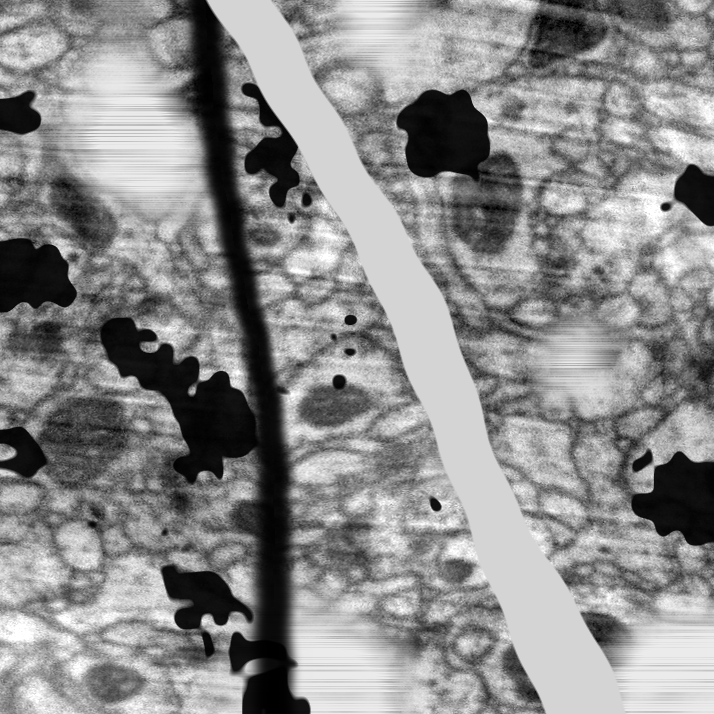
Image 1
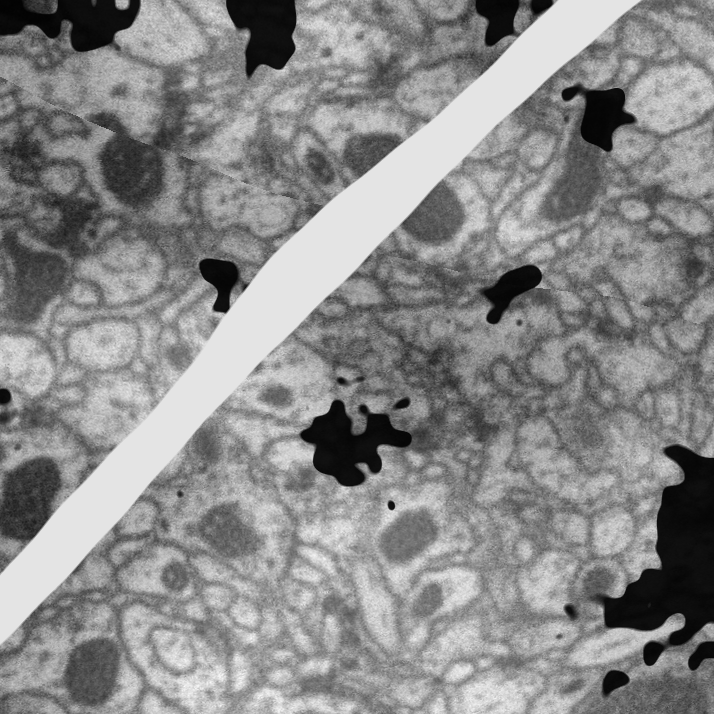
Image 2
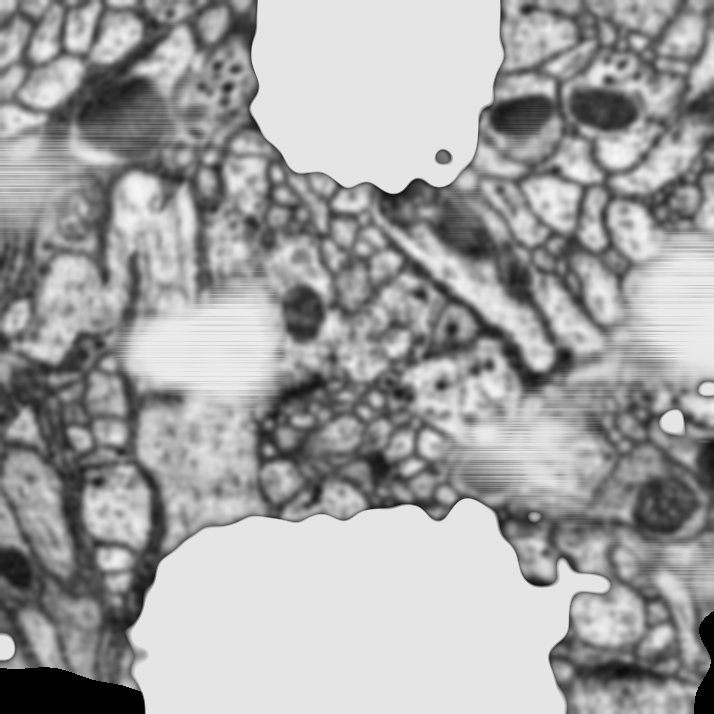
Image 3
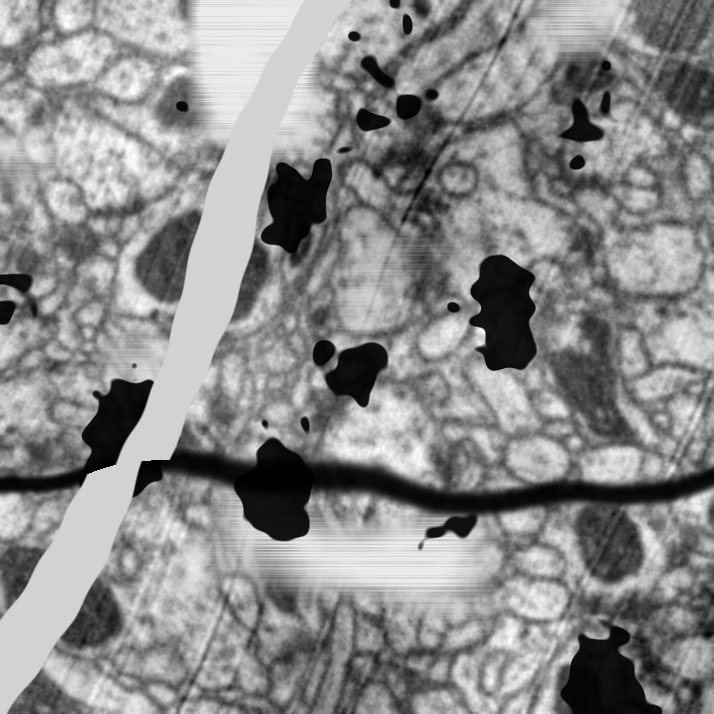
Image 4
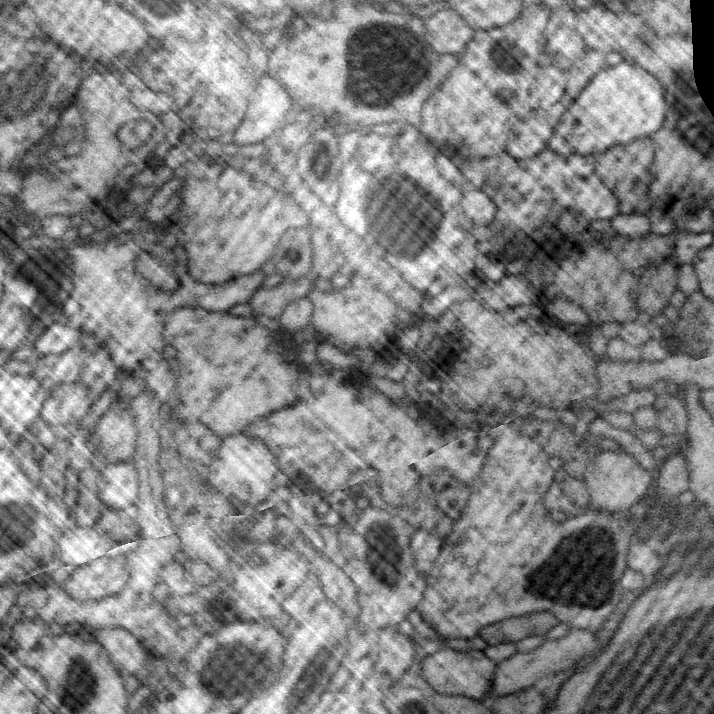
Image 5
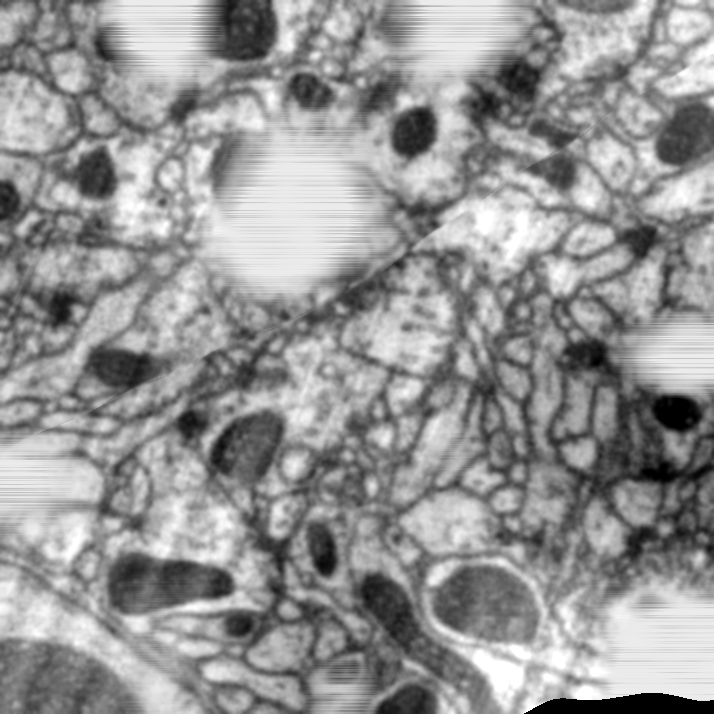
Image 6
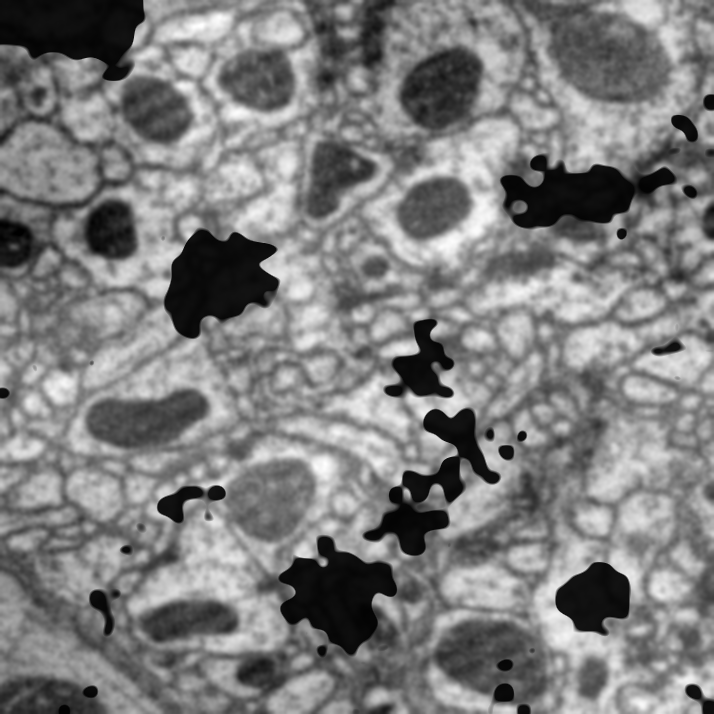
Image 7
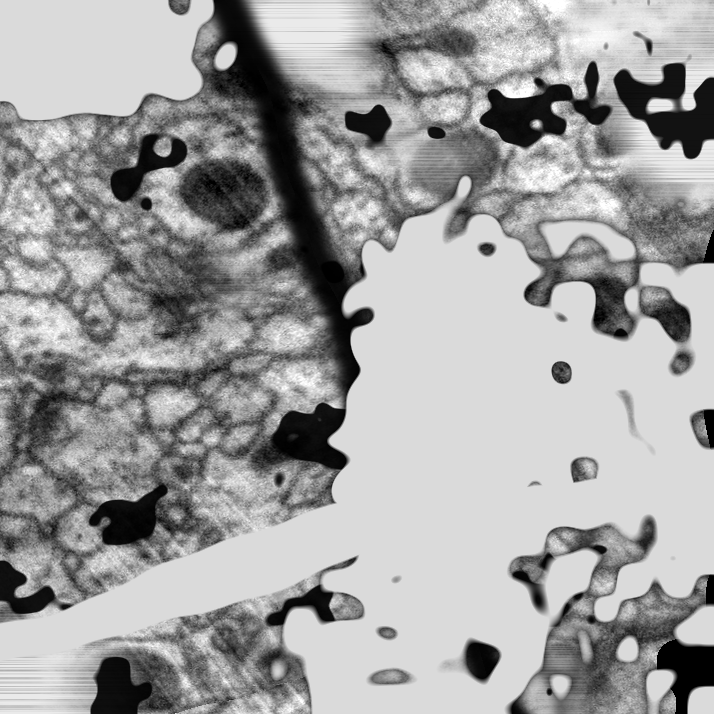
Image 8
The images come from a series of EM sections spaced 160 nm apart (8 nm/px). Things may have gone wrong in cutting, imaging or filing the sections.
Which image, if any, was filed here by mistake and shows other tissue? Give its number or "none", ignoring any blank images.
3

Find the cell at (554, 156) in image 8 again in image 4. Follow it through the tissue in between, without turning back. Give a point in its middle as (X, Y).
(36, 145)

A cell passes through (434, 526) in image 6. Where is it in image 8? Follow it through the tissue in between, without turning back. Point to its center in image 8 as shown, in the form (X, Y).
(127, 563)

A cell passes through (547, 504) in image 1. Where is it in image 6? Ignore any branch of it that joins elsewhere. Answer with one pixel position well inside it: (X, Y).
(515, 379)

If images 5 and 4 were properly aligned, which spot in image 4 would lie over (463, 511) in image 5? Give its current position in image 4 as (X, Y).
(201, 548)

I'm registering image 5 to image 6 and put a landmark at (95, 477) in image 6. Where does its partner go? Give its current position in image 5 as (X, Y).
(596, 466)

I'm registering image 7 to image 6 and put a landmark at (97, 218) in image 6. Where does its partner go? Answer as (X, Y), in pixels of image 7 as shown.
(105, 267)

